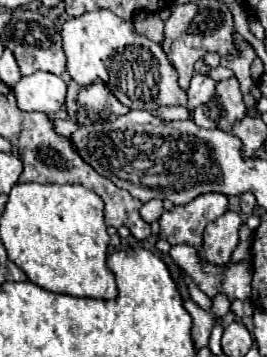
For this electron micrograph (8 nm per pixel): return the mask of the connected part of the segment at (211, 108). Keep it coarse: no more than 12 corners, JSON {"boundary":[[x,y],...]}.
{"boundary":[[236,78],[192,112],[202,128],[232,132],[246,116]]}

